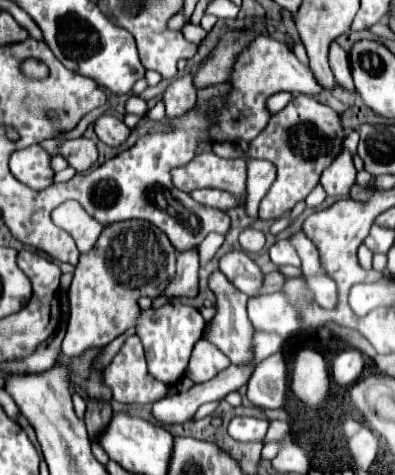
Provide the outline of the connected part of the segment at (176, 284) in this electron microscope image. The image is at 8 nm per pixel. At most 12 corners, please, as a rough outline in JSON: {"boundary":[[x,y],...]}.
{"boundary":[[197,247],[177,255],[177,275],[163,291],[195,297]]}

